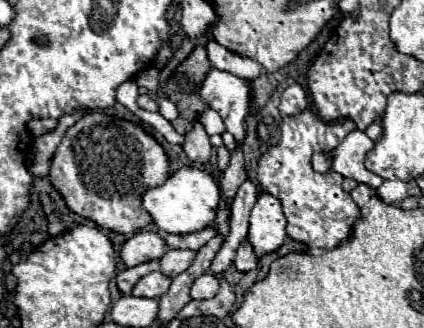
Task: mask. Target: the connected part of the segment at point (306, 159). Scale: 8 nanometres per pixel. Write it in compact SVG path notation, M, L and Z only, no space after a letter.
M305 109L299 115L283 117L281 123L281 139L275 147L261 157L257 167L257 179L263 191L275 195L287 219L287 235L307 247L323 247L333 249L337 243L349 237L355 219L359 217L359 209L353 203L351 195L341 189L343 177L337 173L315 173L311 169L313 151L329 151L335 149L351 131L357 129L355 121L339 119L339 121L323 121L315 111Z

